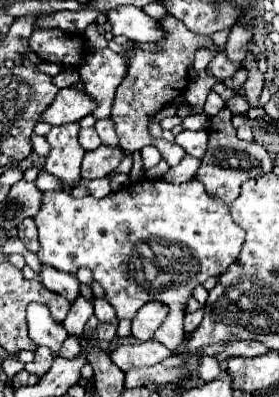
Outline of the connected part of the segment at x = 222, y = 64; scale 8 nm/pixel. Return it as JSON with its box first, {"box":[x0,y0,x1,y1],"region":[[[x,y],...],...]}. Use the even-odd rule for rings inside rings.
{"box":[207,53,239,81],"region":[[[217,53],[217,55],[213,57],[213,61],[209,63],[209,67],[207,67],[207,73],[213,75],[213,77],[217,77],[219,81],[223,81],[223,79],[231,77],[237,69],[239,69],[239,67],[235,67],[235,63],[231,63],[225,53]]]}

